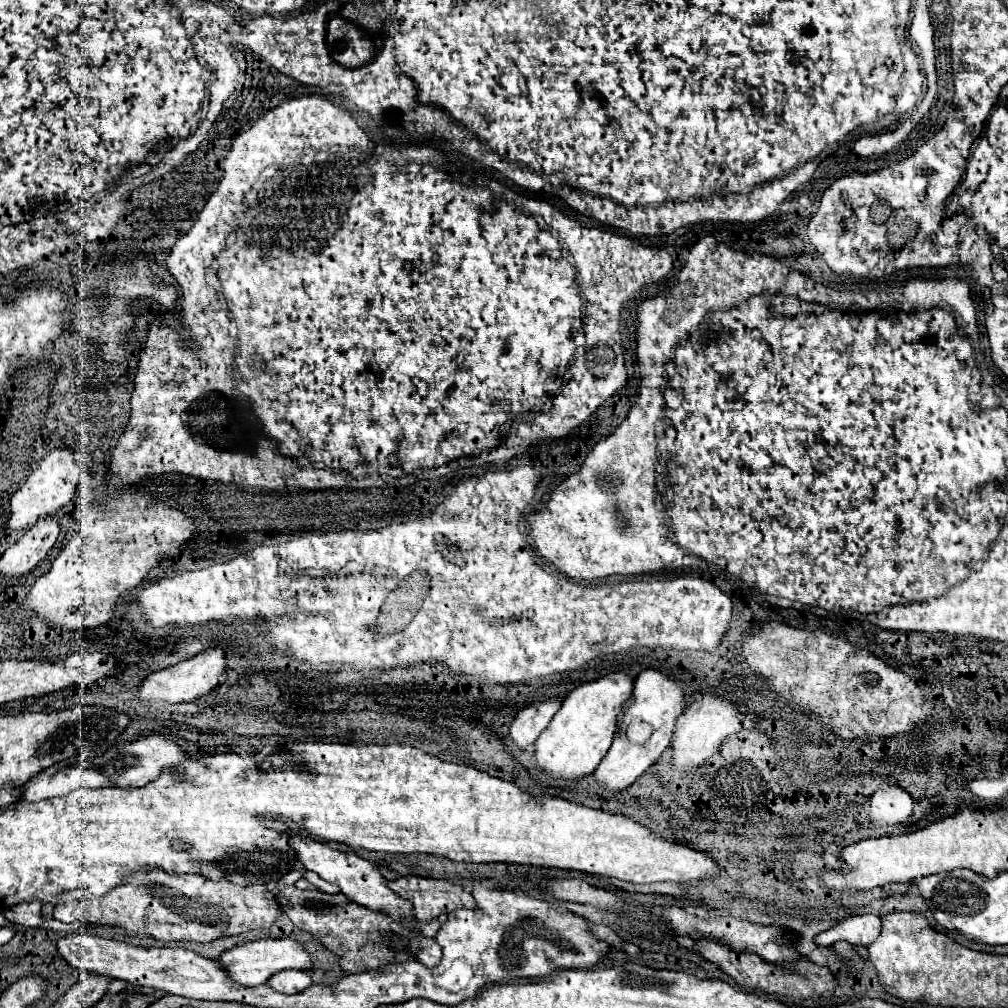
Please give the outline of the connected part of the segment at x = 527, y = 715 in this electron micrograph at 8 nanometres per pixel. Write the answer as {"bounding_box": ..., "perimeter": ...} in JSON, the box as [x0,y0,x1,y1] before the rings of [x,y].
{"bounding_box":[509,700,561,750],"perimeter":[[[547,700],[521,710],[509,728],[509,738],[513,740],[513,744],[519,746],[521,750],[533,744],[537,736],[543,732],[543,728],[547,728],[559,706],[561,706],[559,700]]]}

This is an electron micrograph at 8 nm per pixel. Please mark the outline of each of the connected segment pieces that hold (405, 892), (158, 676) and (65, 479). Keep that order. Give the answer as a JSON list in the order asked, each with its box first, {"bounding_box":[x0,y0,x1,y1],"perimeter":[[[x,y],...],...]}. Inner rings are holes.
[{"bounding_box":[391,874,475,924],"perimeter":[[[409,874],[393,880],[391,890],[413,902],[415,916],[423,924],[429,924],[431,920],[437,920],[439,914],[449,914],[457,908],[475,908],[475,900],[467,886],[449,884],[441,878]]]},{"bounding_box":[139,648,225,704],"perimeter":[[[211,648],[205,650],[185,662],[179,662],[171,668],[159,670],[149,674],[141,686],[139,686],[139,700],[141,702],[167,702],[167,704],[181,704],[181,702],[193,702],[195,698],[207,694],[209,690],[213,690],[219,682],[219,676],[225,670],[225,654],[219,648]]]},{"bounding_box":[5,448,81,532],"perimeter":[[[57,448],[49,452],[37,466],[37,470],[27,478],[27,482],[11,498],[11,516],[5,524],[5,532],[19,532],[31,528],[41,516],[53,516],[63,508],[75,494],[75,486],[81,482],[81,466],[67,448]]]}]

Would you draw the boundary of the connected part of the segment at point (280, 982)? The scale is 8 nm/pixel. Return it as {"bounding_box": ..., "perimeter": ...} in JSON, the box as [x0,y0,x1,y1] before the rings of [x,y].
{"bounding_box":[271,972,313,994],"perimeter":[[[279,972],[275,976],[271,976],[271,988],[275,988],[277,992],[283,992],[283,994],[299,994],[303,992],[305,988],[309,988],[313,982],[311,982],[311,976],[309,972]]]}

